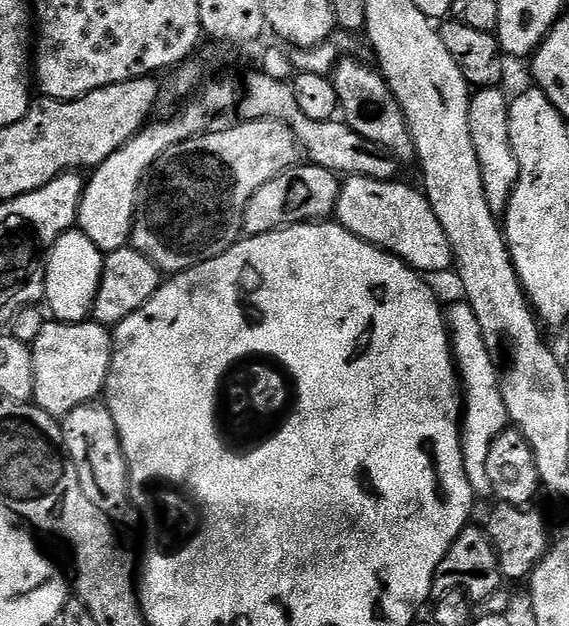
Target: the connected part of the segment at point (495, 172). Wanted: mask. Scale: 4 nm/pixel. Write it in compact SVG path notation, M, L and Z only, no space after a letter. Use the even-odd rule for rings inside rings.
M480 88L471 95L468 106L468 130L472 134L472 146L476 146L476 158L480 162L480 178L484 182L484 194L488 198L488 206L496 214L506 211L506 204L510 201L510 191L518 180L518 163L516 154L512 154L512 146L508 138L508 114L510 102L506 101L500 88Z

